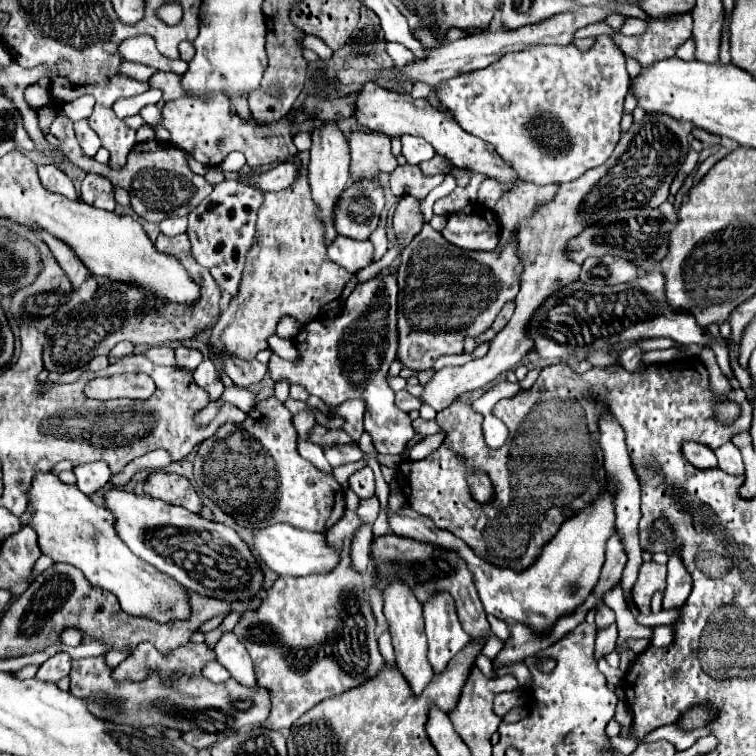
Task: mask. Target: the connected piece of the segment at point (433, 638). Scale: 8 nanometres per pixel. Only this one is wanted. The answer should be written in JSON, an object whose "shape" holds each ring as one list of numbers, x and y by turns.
{"shape":[[437,592,423,604,423,618,429,640,429,662,439,674,445,670,451,656,463,650,471,638,463,632,455,600,447,592]]}

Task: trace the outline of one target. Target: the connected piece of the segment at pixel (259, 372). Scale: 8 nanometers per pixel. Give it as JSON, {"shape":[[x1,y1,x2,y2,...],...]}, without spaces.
{"shape":[[233,356,223,360,223,370,237,386,249,388,263,380,263,376,267,374,267,364,261,364,259,360,239,360]]}

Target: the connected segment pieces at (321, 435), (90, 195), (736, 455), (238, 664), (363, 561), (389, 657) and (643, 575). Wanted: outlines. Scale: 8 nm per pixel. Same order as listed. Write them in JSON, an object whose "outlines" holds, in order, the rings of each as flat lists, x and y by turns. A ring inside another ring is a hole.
{"outlines":[[[315,424,315,428,311,430,309,440,321,447,332,445,335,442,349,443,352,441,345,431,327,429,319,424]],[[87,174,81,182,81,200,85,204,93,204,101,210,113,210,115,208,115,196,113,196,113,184,99,174]],[[731,442,723,444,721,448,717,448,717,450,715,450,715,456,717,456,717,460,719,460,719,468,721,468,723,472,733,474,733,476,739,476,739,474,745,472,741,452,739,452]],[[233,632,223,634,223,638,215,646,215,654,217,654,217,662,223,668,227,668,231,678,235,678,239,684,247,688,257,688,251,656,243,648,243,644,235,638]],[[363,524,361,530,357,532,355,540,353,540,353,548,351,548,351,558,353,558,353,566,355,570,359,572,365,572,367,570,367,564,369,564,369,556,371,556,371,540,373,540,373,532,371,532,371,526,369,524]],[[383,632,383,634,379,636,379,648,381,648,381,654,383,654,385,662,395,664,395,654,393,654,393,644,391,644,389,632]],[[645,562,639,570,639,578,631,590,632,601,639,608,639,612,651,612,651,598,657,590,665,590,665,576,667,566,659,566,655,562]]]}

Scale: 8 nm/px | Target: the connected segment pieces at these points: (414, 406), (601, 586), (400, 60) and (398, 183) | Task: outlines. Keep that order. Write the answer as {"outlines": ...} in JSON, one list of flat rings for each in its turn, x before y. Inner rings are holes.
{"outlines":[[[399,390,395,394,395,406,403,412,411,412,411,410,419,410,421,402,417,402,417,398,411,396,407,390]],[[613,534,607,542,607,560,603,564,603,572,599,578,599,584,595,586,595,594,603,596,607,590,611,590,620,581,627,563,627,556,623,552,623,544,619,540,619,534]],[[387,42,387,52,395,62,395,68,403,68,407,64,415,62,415,54,411,54,411,50,407,50,403,44,395,44,395,42]],[[403,164,397,166,391,174,389,174,389,186,391,192,401,198,401,196,417,196,417,200,423,200,435,186,441,184,441,174,435,176,423,176,423,172,417,166,411,164]]]}

